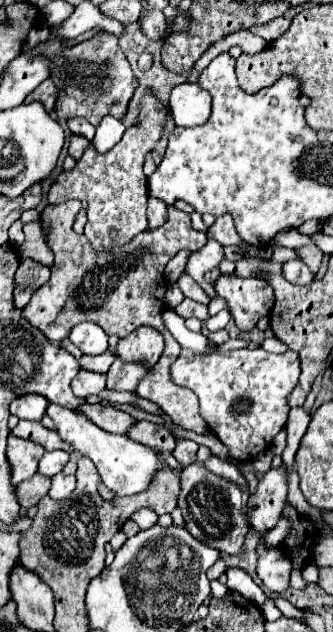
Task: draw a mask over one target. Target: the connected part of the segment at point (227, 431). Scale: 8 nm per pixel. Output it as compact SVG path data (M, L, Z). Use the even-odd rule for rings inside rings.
M242 348L230 352L212 352L208 356L198 356L190 350L182 350L176 362L170 368L172 382L192 390L200 400L200 416L208 424L210 432L228 446L232 458L238 462L250 462L260 452L268 450L272 438L284 428L288 420L290 406L286 402L288 394L294 390L300 376L300 362L296 362L296 354L288 349L286 354L270 354L262 348Z

